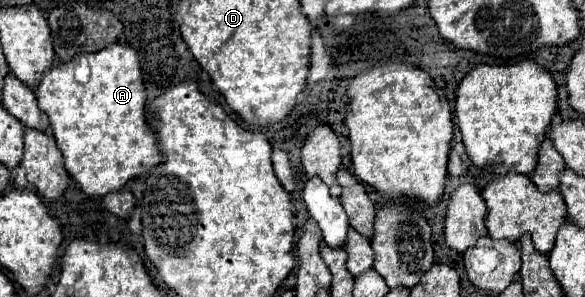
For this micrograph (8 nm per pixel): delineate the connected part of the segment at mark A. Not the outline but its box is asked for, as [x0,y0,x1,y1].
[35,44,163,196]

